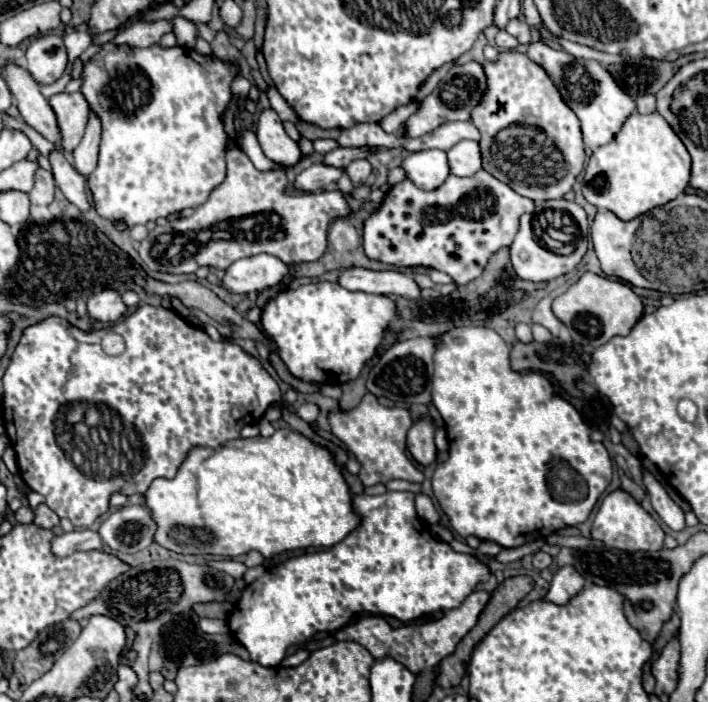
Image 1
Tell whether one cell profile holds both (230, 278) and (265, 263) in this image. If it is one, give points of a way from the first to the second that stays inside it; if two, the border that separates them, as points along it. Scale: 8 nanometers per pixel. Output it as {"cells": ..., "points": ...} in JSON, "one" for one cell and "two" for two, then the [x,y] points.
{"cells":"one","points":[[233,283],[253,279],[258,269]]}

